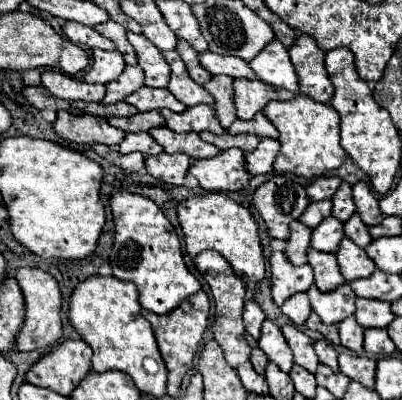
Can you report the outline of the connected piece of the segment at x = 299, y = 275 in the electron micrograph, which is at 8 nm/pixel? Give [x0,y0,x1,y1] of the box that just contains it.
[270,252,314,306]

